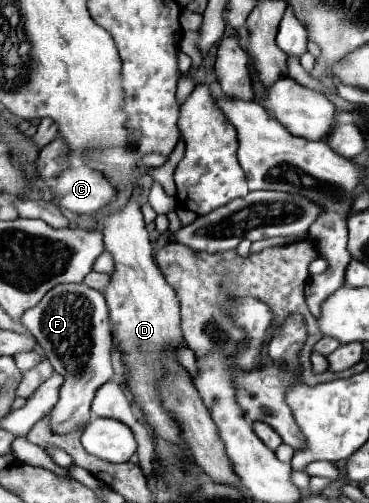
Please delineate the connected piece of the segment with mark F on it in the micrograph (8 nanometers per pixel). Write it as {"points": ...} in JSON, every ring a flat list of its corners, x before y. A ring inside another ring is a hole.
{"points":[[62,283,50,289,36,307,22,315,22,325,26,325,28,331,38,339,54,371,64,377,64,383,60,387,60,399,46,413,50,429,58,435,66,435,84,427,92,417,90,405,98,387,102,387,114,375,110,359,112,333,110,319,106,315,104,295,84,283]]}

